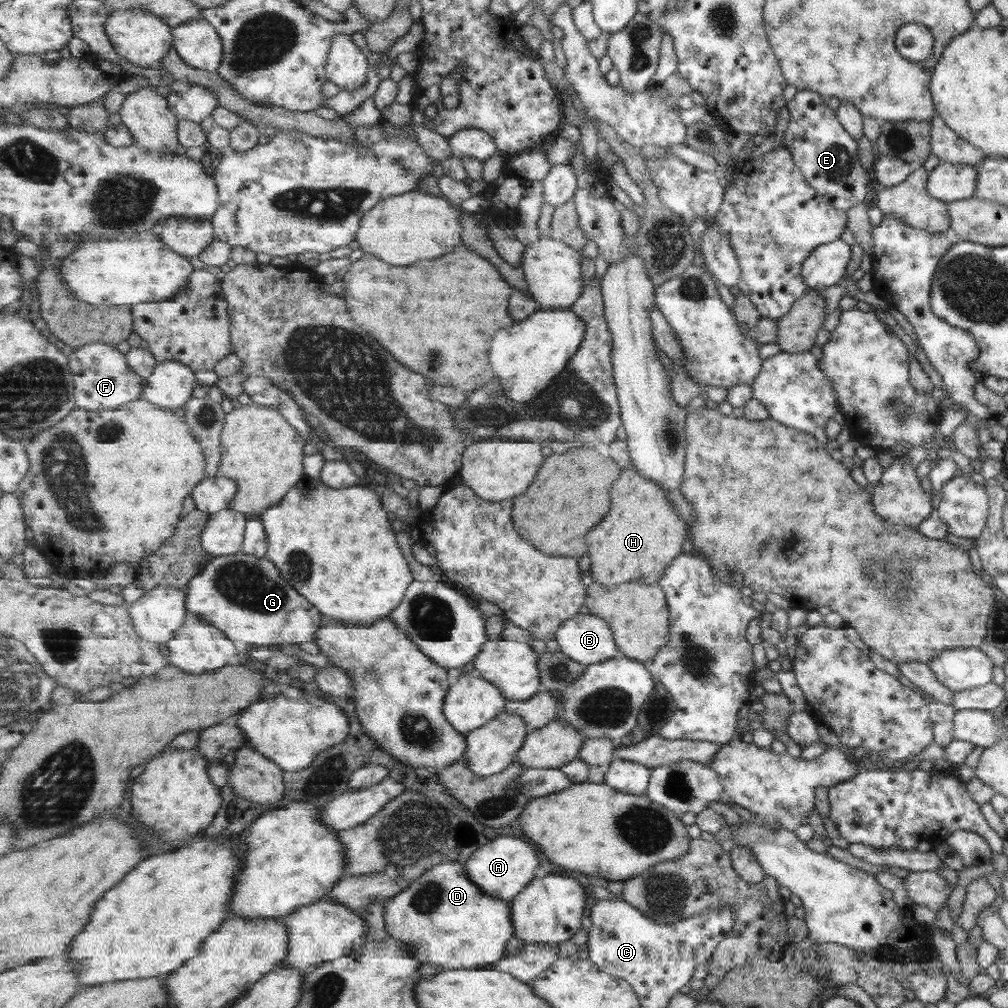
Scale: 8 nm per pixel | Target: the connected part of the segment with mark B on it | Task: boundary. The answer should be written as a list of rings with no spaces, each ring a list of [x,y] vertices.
[[[577,614],[565,621],[556,634],[558,645],[567,657],[585,665],[622,657],[614,630],[607,621],[593,614]]]

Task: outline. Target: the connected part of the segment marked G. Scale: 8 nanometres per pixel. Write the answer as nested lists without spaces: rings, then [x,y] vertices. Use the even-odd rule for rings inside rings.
[[[243,552],[215,557],[204,566],[189,582],[187,609],[219,627],[241,647],[316,642],[318,630],[328,622],[307,598],[297,593],[271,559]]]

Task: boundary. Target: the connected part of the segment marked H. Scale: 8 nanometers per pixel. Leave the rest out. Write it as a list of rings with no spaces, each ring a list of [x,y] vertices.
[[[632,463],[623,469],[619,482],[615,482],[611,498],[611,514],[607,514],[607,518],[595,526],[587,538],[592,579],[605,587],[632,581],[647,584],[659,582],[667,567],[684,552],[683,544],[688,536],[686,522],[670,503],[668,492],[654,480],[639,474]]]

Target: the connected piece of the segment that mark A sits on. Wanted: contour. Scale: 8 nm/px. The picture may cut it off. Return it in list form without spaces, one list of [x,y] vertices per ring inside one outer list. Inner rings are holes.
[[[516,837],[496,838],[473,853],[464,864],[470,879],[489,895],[512,902],[526,886],[539,876],[540,850],[531,841]]]

